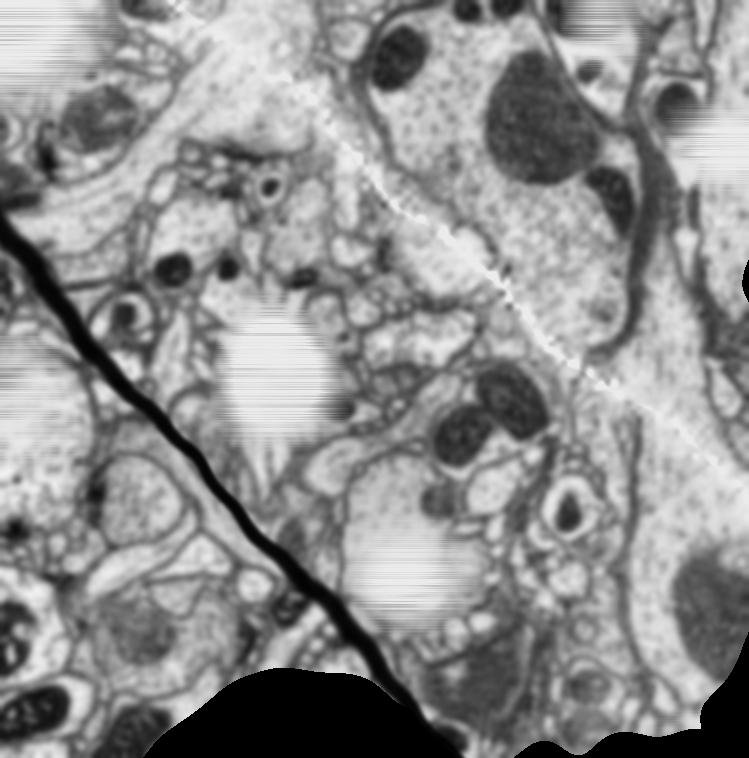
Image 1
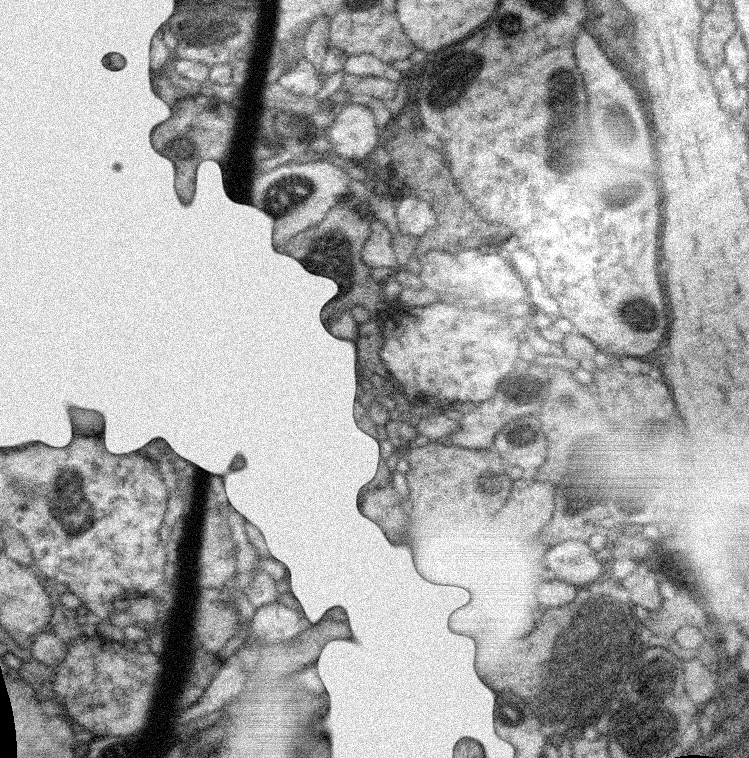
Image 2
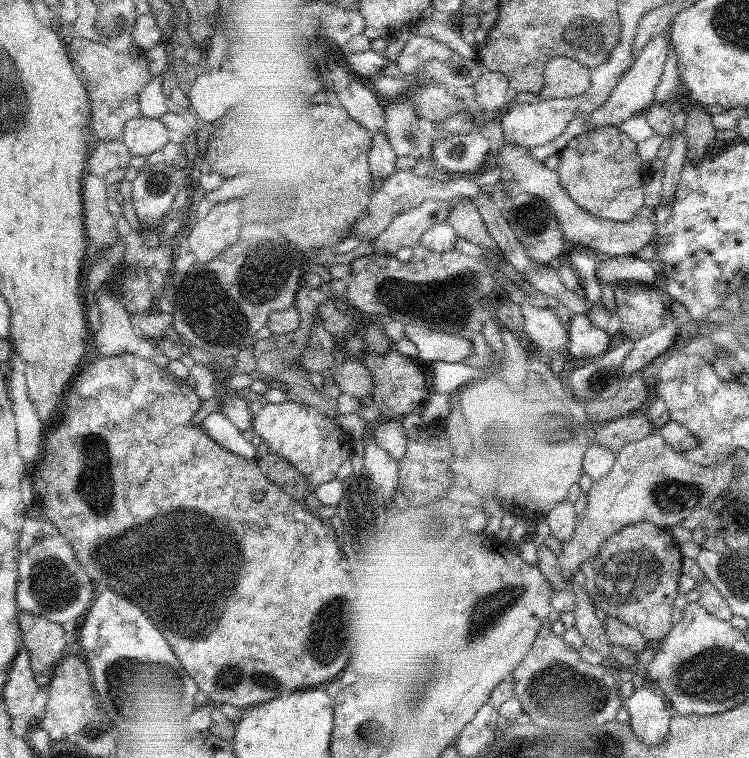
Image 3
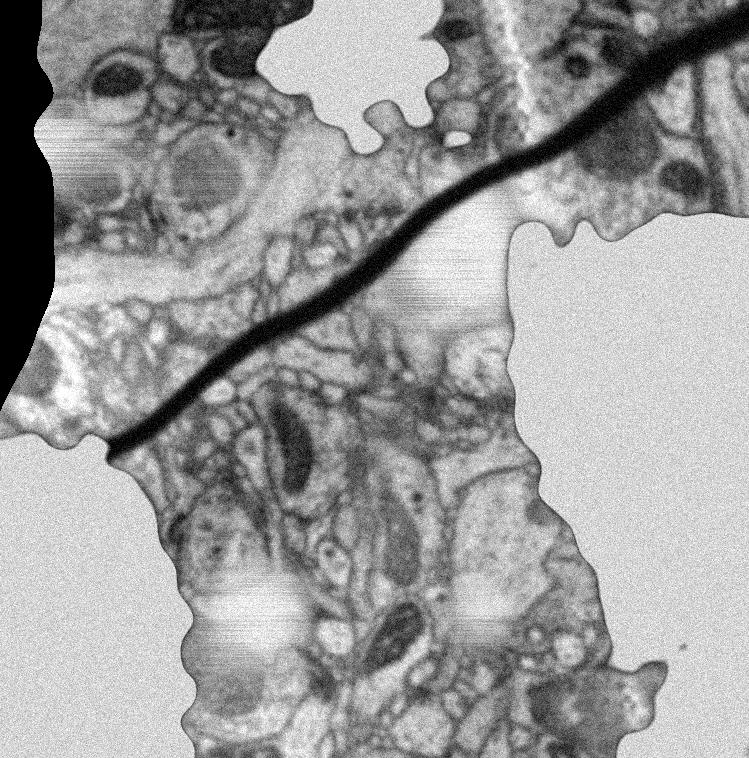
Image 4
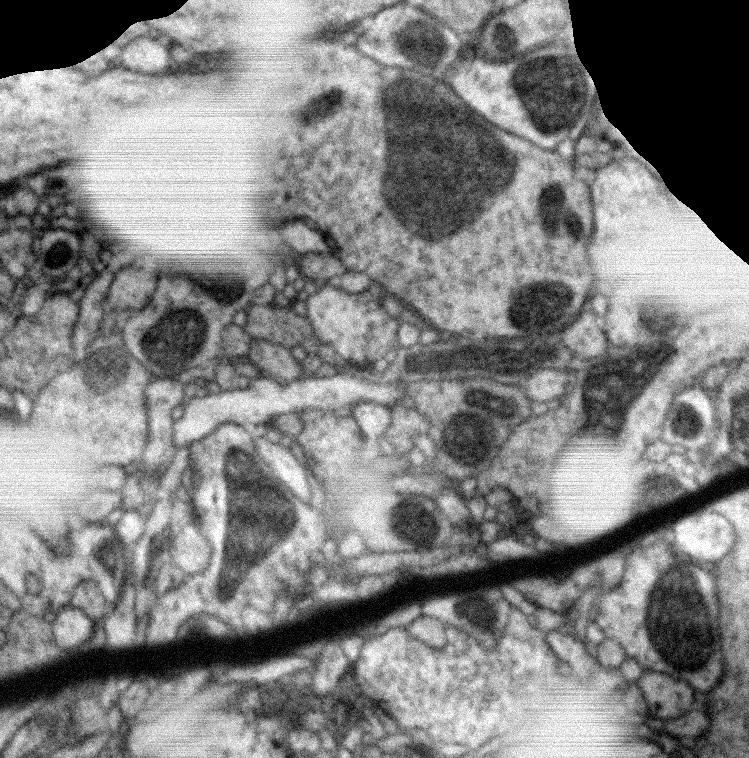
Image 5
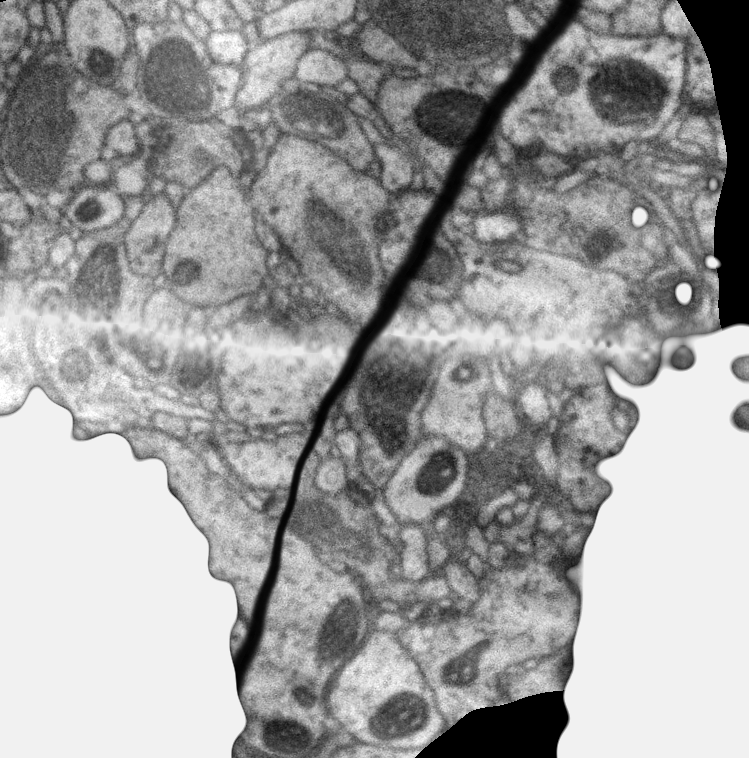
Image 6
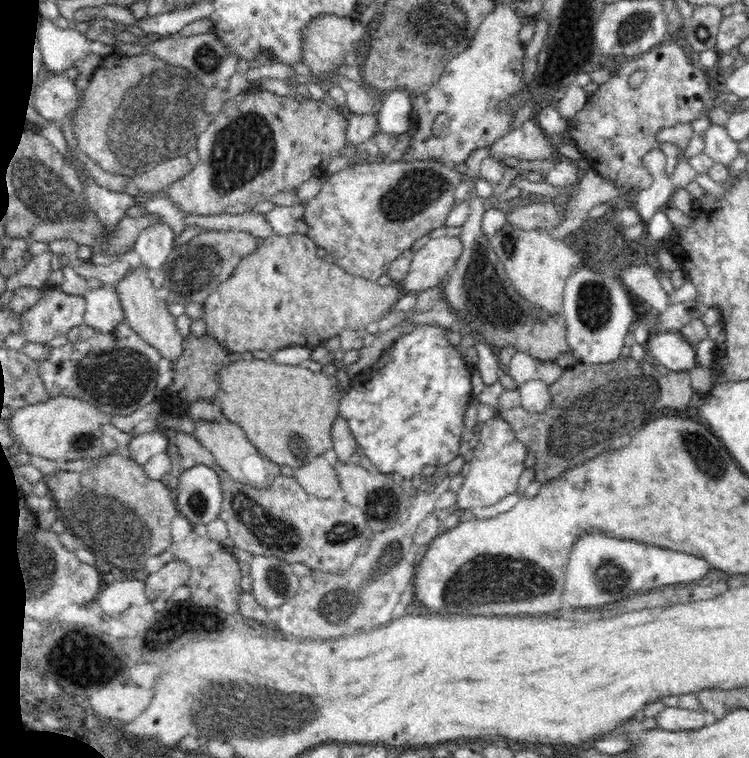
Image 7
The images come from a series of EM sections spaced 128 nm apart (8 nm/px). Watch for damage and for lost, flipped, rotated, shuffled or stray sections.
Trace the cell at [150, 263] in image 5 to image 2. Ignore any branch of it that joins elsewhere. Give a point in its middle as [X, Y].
[531, 504]

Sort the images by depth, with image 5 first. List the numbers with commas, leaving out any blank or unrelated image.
5, 3, 1, 4, 2, 6, 7

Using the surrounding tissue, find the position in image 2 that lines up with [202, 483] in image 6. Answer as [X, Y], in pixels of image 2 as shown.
[561, 276]

